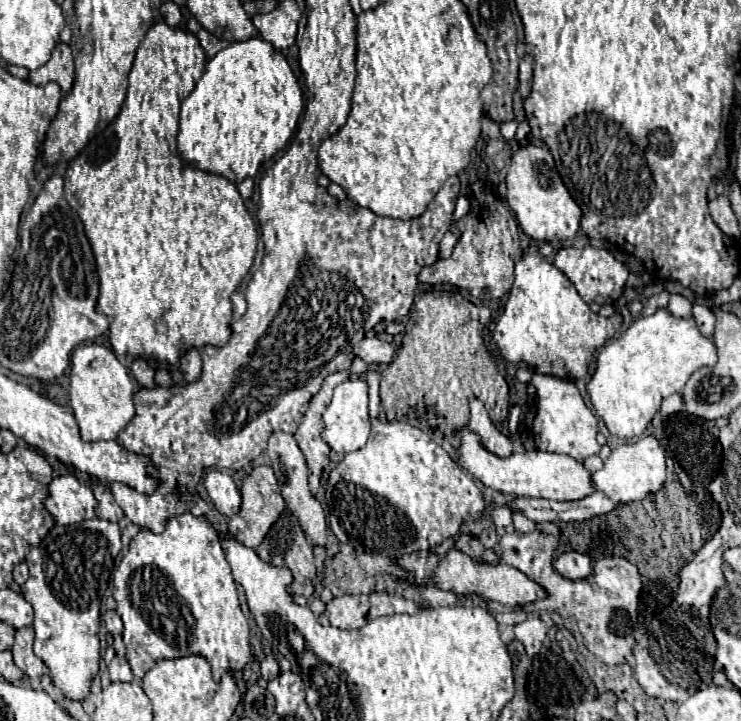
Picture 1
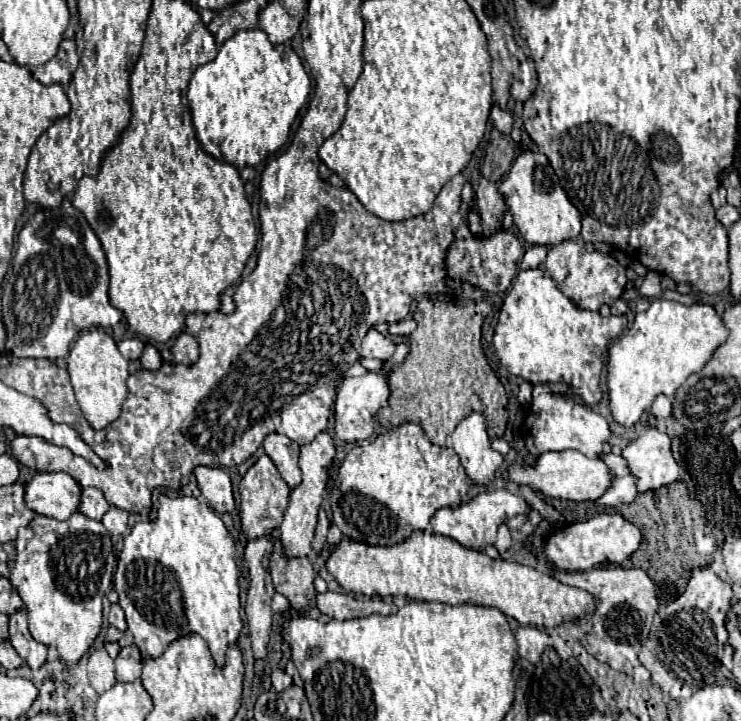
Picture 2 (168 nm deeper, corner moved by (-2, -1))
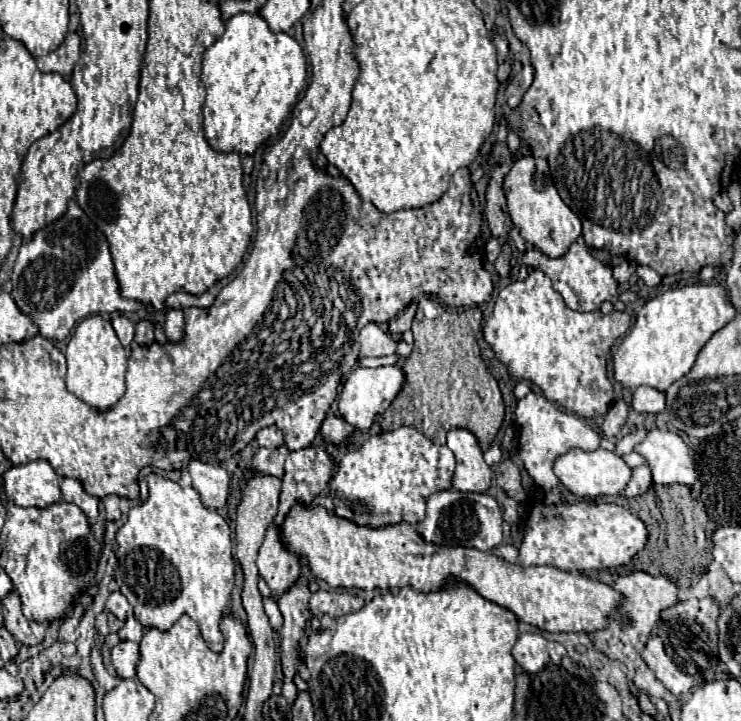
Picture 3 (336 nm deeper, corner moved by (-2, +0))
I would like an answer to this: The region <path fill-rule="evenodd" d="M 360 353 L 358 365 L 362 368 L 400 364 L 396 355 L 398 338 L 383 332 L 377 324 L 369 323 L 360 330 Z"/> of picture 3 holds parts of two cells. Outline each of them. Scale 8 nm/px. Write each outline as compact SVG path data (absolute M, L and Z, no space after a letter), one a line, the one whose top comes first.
M369 323L360 330L359 357L383 357L396 353L398 338L383 332L377 324Z
M396 353L383 357L359 357L358 365L362 368L380 368L381 366L400 364L400 359Z

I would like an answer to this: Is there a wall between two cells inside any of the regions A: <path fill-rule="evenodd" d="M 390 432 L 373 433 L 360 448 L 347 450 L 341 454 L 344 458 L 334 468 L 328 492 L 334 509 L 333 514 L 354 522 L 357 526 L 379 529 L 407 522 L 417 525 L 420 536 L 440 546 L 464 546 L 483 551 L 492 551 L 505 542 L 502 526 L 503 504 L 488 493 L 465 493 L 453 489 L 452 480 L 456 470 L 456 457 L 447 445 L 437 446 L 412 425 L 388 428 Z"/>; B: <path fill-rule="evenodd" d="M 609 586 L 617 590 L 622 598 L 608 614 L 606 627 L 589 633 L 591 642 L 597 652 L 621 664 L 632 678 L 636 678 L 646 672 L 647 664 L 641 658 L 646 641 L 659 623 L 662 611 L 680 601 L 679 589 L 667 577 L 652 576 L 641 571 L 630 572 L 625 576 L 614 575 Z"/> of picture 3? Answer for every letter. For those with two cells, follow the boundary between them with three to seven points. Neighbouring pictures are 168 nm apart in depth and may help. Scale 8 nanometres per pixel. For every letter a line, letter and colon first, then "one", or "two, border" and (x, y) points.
A: two, border (452, 489), (436, 491), (428, 498), (425, 515), (417, 525)
B: one

